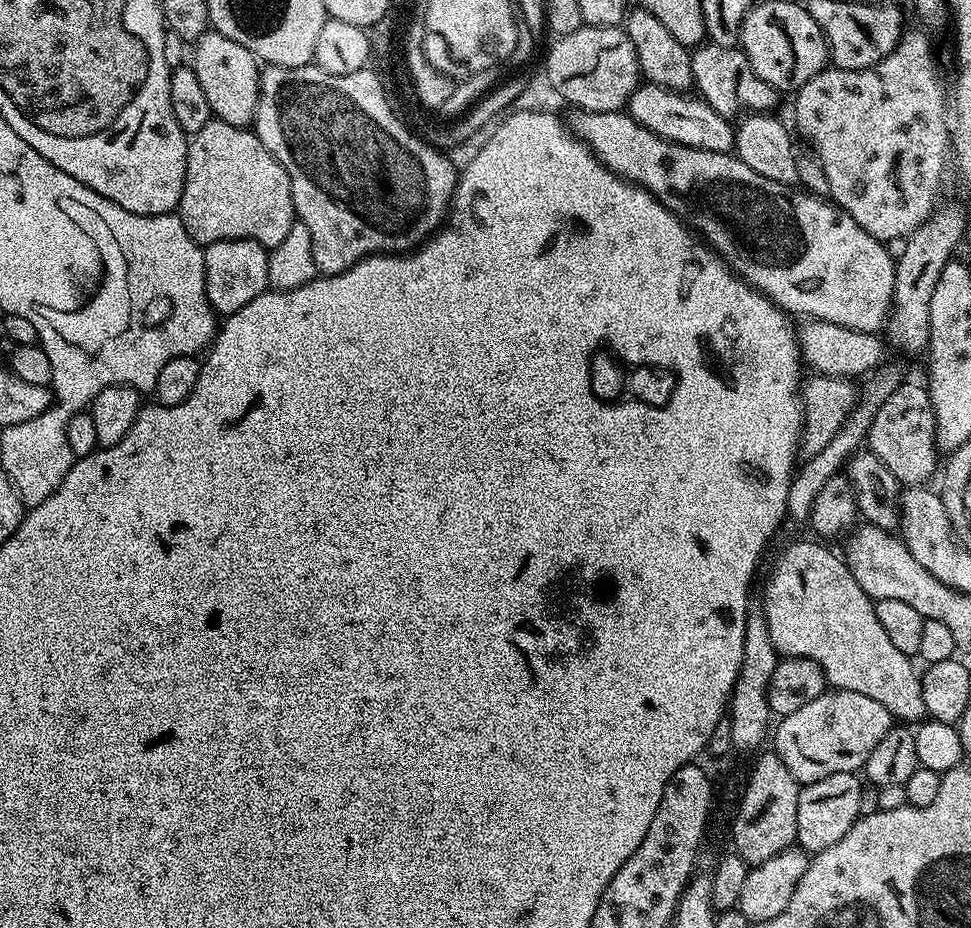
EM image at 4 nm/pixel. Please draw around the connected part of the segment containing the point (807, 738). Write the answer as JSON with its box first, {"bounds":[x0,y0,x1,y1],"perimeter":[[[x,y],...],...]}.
{"bounds":[774,690,894,786],"perimeter":[[[826,690],[814,702],[794,710],[794,714],[779,717],[778,723],[774,728],[774,751],[803,786],[830,778],[830,774],[859,773],[866,758],[870,758],[870,750],[893,728],[894,717],[886,706],[866,698],[866,694]]]}

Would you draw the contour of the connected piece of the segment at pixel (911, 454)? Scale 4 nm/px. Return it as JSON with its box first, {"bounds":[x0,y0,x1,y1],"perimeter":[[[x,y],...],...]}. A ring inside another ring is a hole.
{"bounds":[866,382,937,486],"perimeter":[[[901,382],[894,394],[882,402],[882,410],[878,410],[878,414],[874,414],[874,422],[870,422],[866,448],[882,461],[901,485],[924,486],[932,475],[932,479],[937,475],[936,419],[928,389],[923,383]]]}

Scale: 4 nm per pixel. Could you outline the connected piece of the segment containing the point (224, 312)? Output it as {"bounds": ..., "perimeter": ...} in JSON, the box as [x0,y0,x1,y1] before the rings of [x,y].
{"bounds":[204,240,269,318],"perimeter":[[[223,240],[207,245],[204,248],[204,293],[212,311],[227,318],[263,294],[269,287],[269,255],[269,249],[253,240]]]}

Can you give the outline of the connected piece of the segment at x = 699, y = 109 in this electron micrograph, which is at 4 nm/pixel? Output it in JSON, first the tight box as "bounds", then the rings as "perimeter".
{"bounds":[626,82,735,153],"perimeter":[[[644,82],[634,90],[634,94],[628,99],[626,111],[629,116],[634,118],[634,122],[646,126],[646,130],[675,144],[685,144],[691,148],[714,146],[715,151],[718,152],[731,153],[733,151],[735,133],[729,117],[715,112],[705,100],[700,99],[699,95],[685,94],[680,90]]]}

